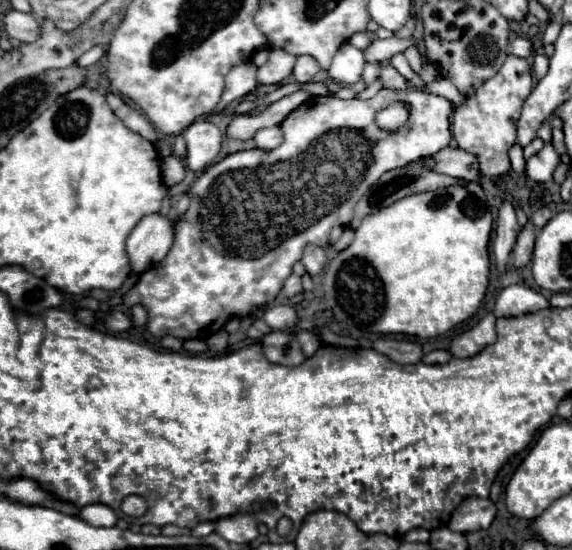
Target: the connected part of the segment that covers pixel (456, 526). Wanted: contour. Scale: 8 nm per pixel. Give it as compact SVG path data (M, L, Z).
M465 498L459 504L459 510L451 516L451 522L447 524L453 532L473 532L473 530L485 530L489 528L491 520L495 516L493 502L489 498Z

